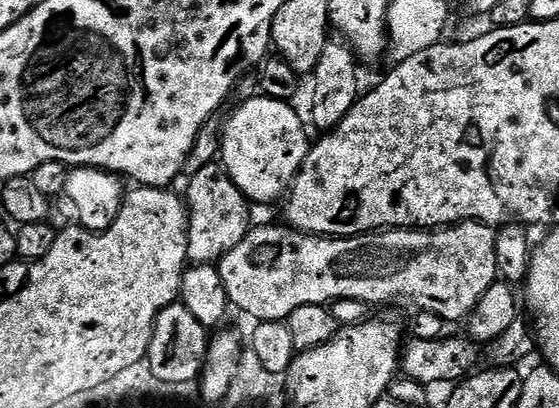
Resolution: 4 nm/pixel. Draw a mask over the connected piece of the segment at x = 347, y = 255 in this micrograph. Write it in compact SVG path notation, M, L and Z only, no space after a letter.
M462 221L440 229L386 229L348 237L318 237L294 231L288 225L280 226L254 226L219 264L230 304L250 320L285 321L303 305L332 305L350 299L366 305L414 303L417 311L430 311L446 321L465 321L487 289L499 279L498 232L480 221Z

